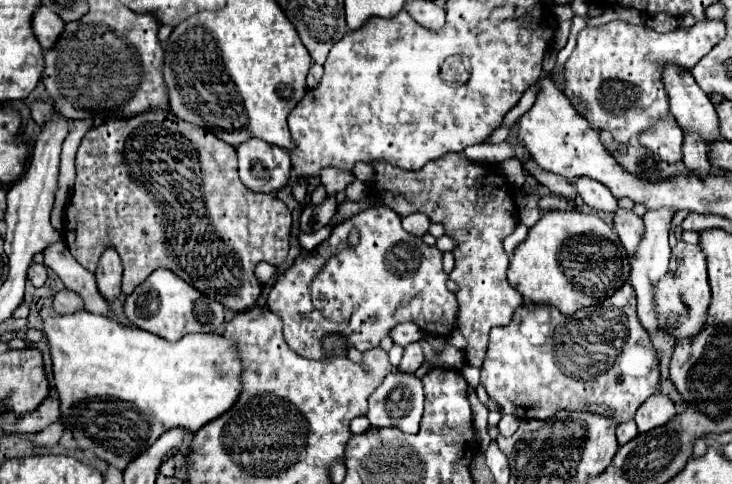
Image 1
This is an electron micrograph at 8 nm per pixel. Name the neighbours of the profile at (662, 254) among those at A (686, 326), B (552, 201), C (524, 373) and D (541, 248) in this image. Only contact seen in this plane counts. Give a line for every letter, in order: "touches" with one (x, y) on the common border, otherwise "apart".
A: touches (653, 289)
B: apart
C: touches (636, 309)
D: touches (630, 269)

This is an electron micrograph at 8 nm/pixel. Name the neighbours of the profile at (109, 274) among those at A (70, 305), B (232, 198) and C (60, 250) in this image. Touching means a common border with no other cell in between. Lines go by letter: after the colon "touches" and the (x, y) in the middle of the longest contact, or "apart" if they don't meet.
A: apart
B: touches (120, 263)
C: touches (98, 288)

